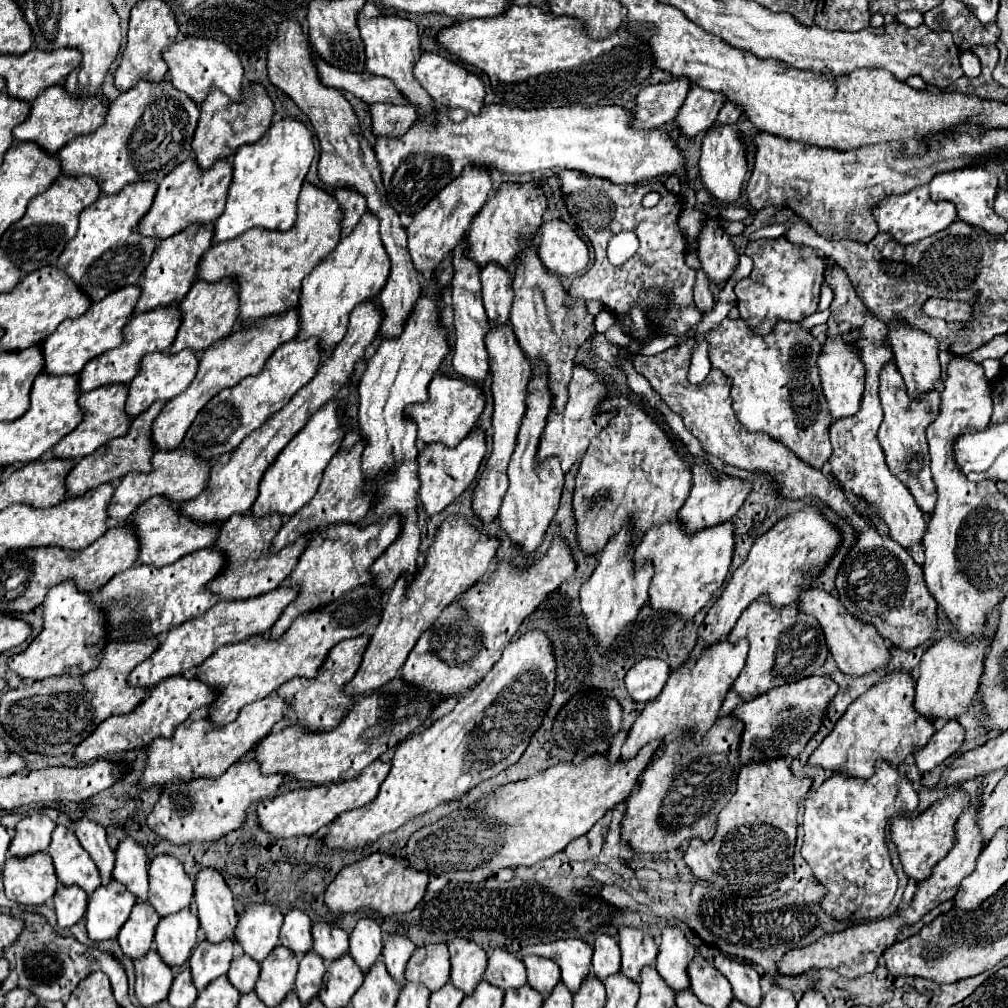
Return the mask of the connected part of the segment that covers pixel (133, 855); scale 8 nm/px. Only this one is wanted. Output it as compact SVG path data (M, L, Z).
M125 838L117 850L117 860L113 868L113 878L121 882L137 902L147 902L149 896L149 874L147 874L147 854L145 848L135 840Z

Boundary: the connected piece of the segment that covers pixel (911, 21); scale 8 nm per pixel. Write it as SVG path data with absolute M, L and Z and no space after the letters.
M905 11L897 14L896 20L911 28L920 26L923 23L923 14L917 11Z

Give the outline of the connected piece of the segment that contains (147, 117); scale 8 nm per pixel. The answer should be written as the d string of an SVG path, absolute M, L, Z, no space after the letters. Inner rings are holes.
M169 80L161 84L139 82L109 104L105 122L91 132L65 144L57 158L65 176L91 176L97 180L101 194L117 194L123 186L149 180L161 182L171 170L191 154L191 140L199 120L199 108L183 92L177 92Z

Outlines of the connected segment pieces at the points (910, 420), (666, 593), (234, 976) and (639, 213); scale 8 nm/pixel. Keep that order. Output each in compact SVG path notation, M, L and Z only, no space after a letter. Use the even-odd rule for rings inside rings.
M895 362L883 368L881 372L881 406L883 406L883 422L877 430L877 440L883 448L885 460L889 470L907 486L907 490L913 494L917 506L925 512L931 514L935 508L935 488L933 488L933 478L929 472L929 448L925 444L925 428L937 418L939 412L939 392L929 390L917 398L909 398L905 382L901 372L897 370Z
M677 520L649 530L633 552L633 568L651 564L655 576L649 586L649 602L657 612L671 612L681 620L691 620L721 588L733 556L733 524L725 522L713 530L687 536Z
M241 956L231 962L231 968L227 972L229 982L241 992L249 994L255 990L255 984L259 980L259 964L251 960L251 956Z
M559 170L555 176L559 178L561 194L571 218L589 238L595 250L593 266L583 276L573 280L569 288L571 296L579 296L583 300L601 300L617 320L629 320L633 308L643 308L647 310L649 322L653 324L657 336L675 336L677 346L683 344L687 340L685 334L701 322L703 314L693 304L695 270L685 264L687 240L685 232L679 228L679 216L683 212L681 194L669 192L659 180L617 186L605 178L585 176L577 170ZM651 190L659 192L661 200L653 208L643 208L641 200ZM625 230L637 234L639 250L623 266L613 266L607 258L607 244L613 234Z

